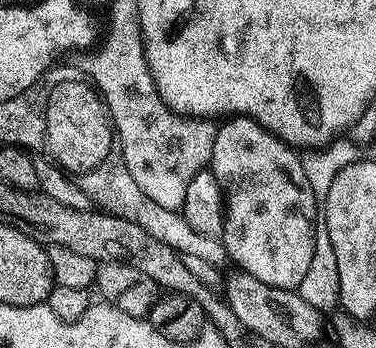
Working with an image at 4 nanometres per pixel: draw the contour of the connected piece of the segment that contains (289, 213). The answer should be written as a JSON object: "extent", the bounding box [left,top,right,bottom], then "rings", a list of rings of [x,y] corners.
{"extent":[209,116,317,289],"rings":[[[233,116],[222,121],[220,128],[214,129],[215,141],[213,142],[213,154],[209,171],[217,178],[217,182],[223,191],[223,203],[225,211],[223,213],[223,235],[221,237],[227,258],[238,271],[253,274],[253,278],[257,278],[261,282],[265,282],[269,286],[277,286],[278,288],[298,289],[299,283],[308,271],[309,262],[313,257],[315,228],[317,225],[317,195],[309,186],[309,179],[305,178],[305,170],[303,169],[303,161],[300,153],[292,148],[290,144],[286,144],[284,140],[273,135],[269,130],[265,130],[255,120],[250,120],[248,116]]]}

